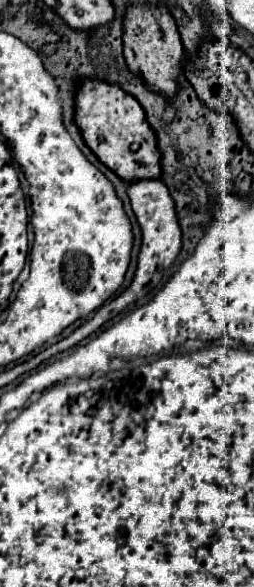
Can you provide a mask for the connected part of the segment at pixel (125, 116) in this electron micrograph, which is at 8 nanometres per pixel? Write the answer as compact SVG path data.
M84 79L76 93L74 123L92 153L124 181L160 177L160 151L156 147L154 131L150 129L140 103L120 87L98 79Z

